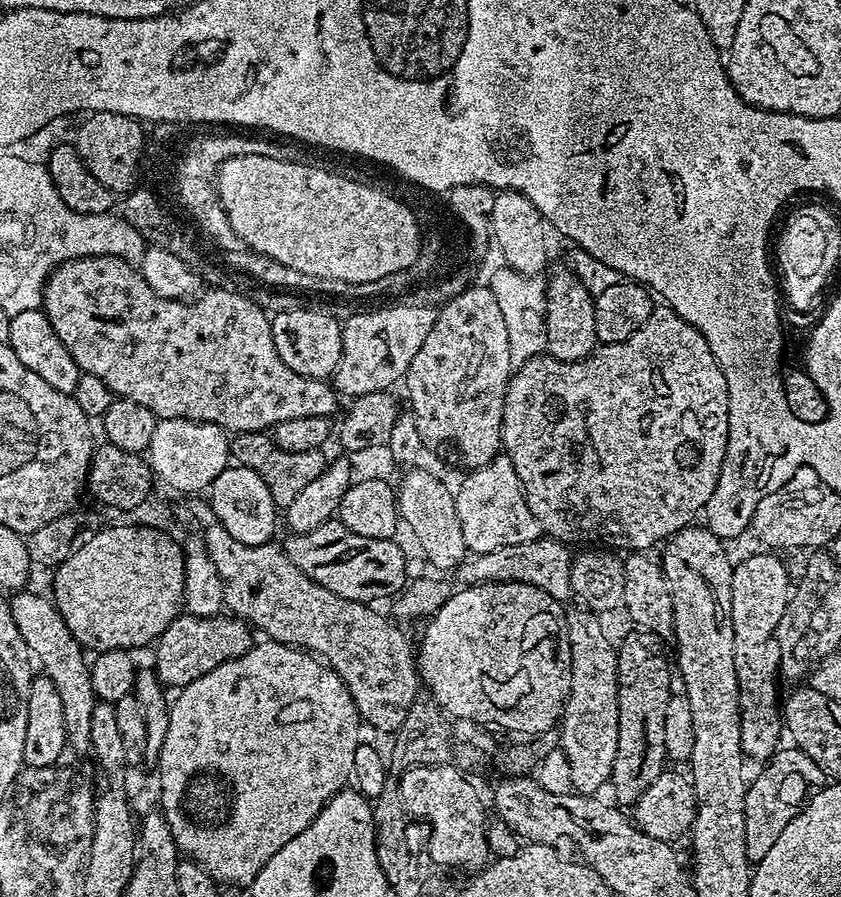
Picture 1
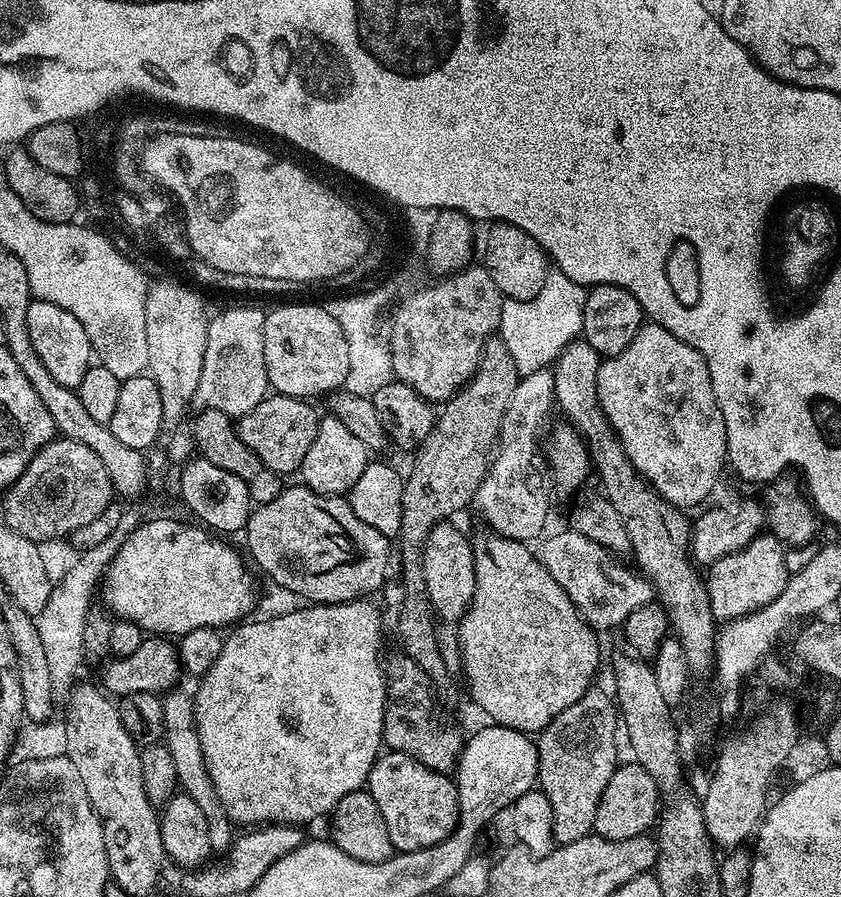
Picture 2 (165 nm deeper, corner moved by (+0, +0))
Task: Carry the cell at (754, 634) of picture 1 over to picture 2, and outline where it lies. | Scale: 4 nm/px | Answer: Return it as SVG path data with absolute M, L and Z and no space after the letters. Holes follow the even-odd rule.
M761 534L742 550L726 554L714 562L706 572L712 617L718 622L736 620L774 602L789 580L790 568L784 552L785 545L781 544L778 537Z

